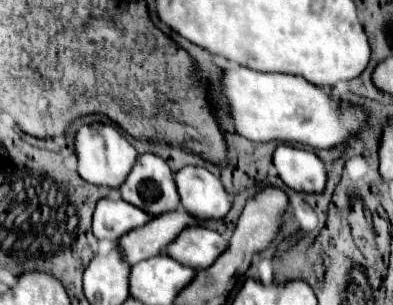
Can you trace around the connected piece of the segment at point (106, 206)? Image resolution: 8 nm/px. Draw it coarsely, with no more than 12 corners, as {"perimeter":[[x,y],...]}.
{"perimeter":[[122,198],[96,204],[92,230],[98,240],[118,242],[150,220]]}

